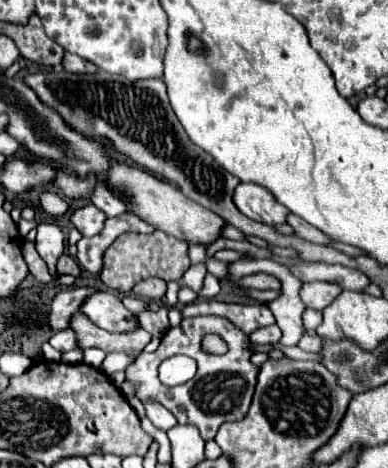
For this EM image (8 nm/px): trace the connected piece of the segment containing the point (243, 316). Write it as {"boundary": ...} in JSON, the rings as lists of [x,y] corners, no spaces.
{"boundary":[[[197,300],[181,308],[183,316],[221,316],[233,322],[246,334],[251,334],[260,327],[273,324],[275,318],[265,304],[245,302],[245,304],[227,304],[219,300]]]}

